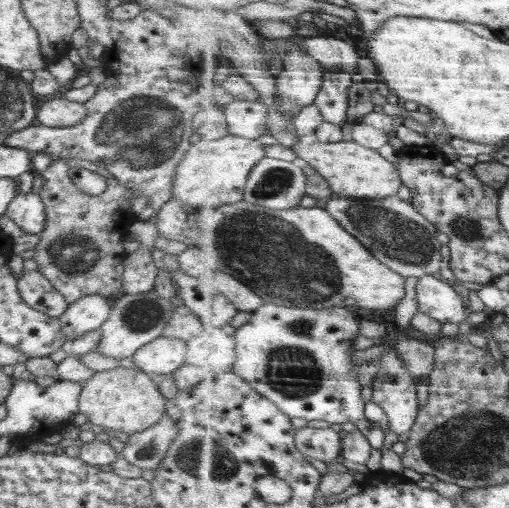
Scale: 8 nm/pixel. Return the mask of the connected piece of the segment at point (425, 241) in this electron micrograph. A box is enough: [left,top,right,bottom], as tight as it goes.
[327,194,445,277]

